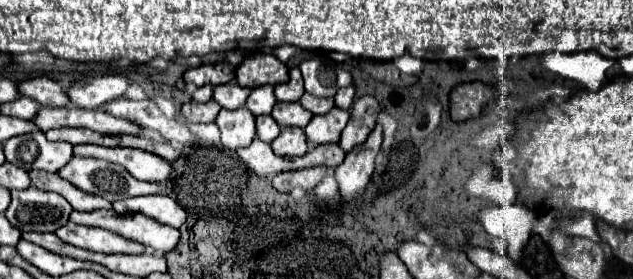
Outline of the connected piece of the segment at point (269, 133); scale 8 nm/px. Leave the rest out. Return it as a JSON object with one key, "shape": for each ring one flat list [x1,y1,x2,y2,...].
{"shape":[[259,115,257,117,257,137,265,143,271,143,281,133,281,127,277,121,273,121,271,115]]}

